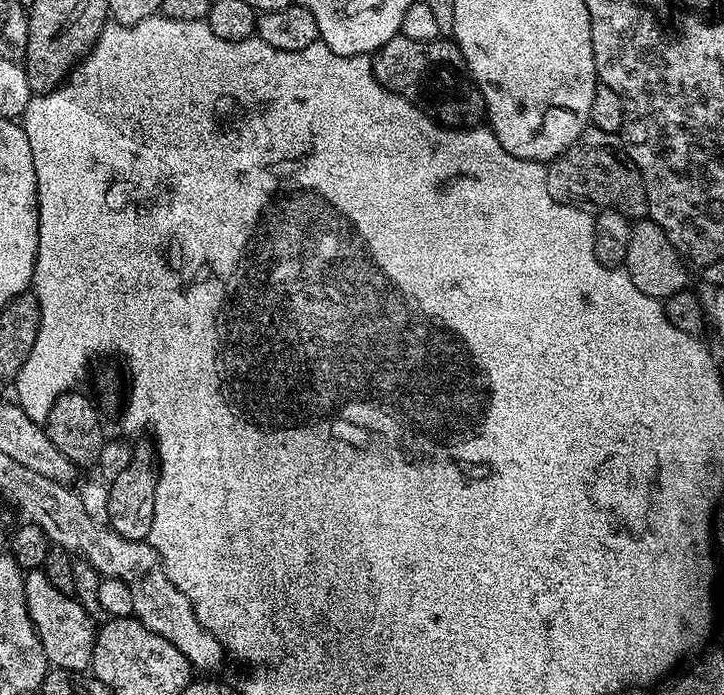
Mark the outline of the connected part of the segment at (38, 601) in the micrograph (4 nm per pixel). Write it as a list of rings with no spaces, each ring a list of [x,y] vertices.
[[[32,570],[25,575],[24,593],[26,610],[32,619],[34,630],[40,636],[42,650],[52,668],[61,668],[70,674],[80,674],[92,661],[94,620],[83,610],[76,597],[54,586],[42,570]]]

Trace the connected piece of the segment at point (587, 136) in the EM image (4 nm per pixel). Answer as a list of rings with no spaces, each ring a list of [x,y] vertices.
[[[591,126],[585,128],[584,133],[561,156],[547,165],[547,170],[548,188],[561,202],[571,201],[573,192],[576,196],[593,200],[597,209],[620,212],[632,222],[636,222],[639,216],[648,216],[646,190],[640,172],[629,160],[624,142],[617,133]]]

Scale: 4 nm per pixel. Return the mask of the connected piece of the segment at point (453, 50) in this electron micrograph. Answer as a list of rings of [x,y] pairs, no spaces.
[[[398,35],[379,48],[371,62],[374,78],[381,86],[389,92],[397,92],[399,96],[415,98],[426,106],[429,113],[438,117],[439,123],[445,126],[476,126],[485,119],[480,88],[472,80],[460,48],[451,39],[411,40]]]

